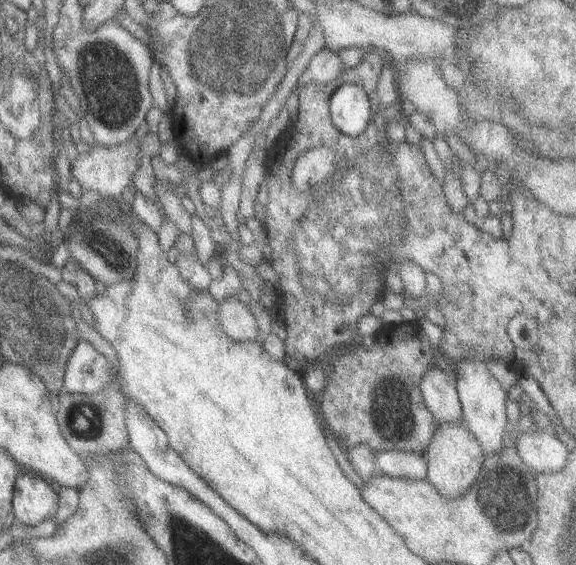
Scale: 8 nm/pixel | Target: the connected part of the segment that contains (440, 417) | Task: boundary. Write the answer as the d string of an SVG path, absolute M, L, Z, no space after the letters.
M426 369L418 382L418 390L422 404L438 424L461 421L461 408L451 369Z

